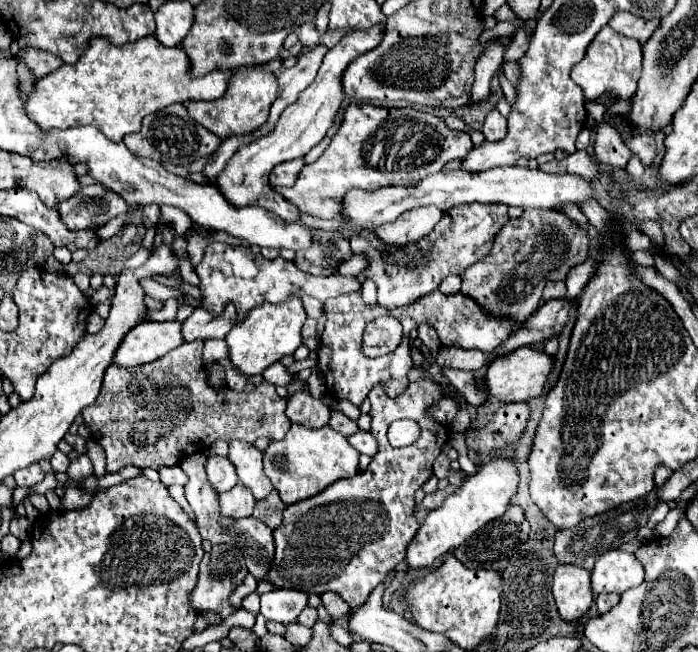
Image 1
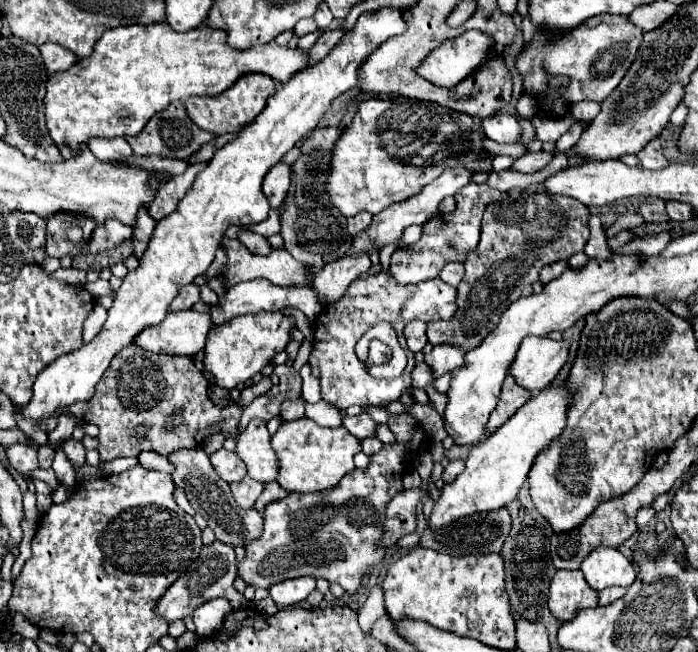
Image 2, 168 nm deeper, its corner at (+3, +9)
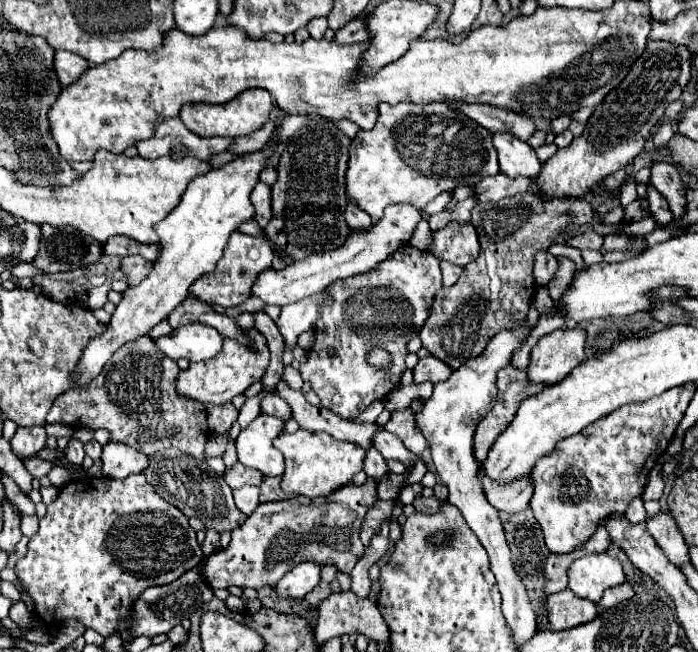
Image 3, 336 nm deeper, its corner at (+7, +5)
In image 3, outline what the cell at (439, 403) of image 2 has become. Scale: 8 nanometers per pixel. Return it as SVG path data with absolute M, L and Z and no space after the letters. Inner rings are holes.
M427 355L425 359L419 359L417 367L413 369L413 383L439 383L445 381L453 371L449 369L449 365L445 365L443 361L439 361L433 355Z

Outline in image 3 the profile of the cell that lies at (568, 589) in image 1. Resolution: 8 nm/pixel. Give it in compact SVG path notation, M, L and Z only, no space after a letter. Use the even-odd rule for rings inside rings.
M569 589L555 593L547 599L549 609L549 627L553 631L573 629L577 625L589 623L599 615L599 609L593 601L581 599L575 593L569 593Z

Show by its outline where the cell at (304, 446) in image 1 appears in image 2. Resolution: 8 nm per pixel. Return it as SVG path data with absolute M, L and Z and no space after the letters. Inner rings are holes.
M303 417L297 421L283 421L277 433L271 437L273 451L279 459L277 483L285 491L323 491L335 487L343 475L355 469L353 457L361 451L359 439L353 437L345 427L321 427L315 421Z

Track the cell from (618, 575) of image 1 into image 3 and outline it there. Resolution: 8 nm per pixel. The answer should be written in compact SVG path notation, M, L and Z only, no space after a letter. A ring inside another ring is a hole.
M591 553L575 561L569 569L569 589L583 599L601 601L601 595L607 587L625 583L625 573L617 557L607 553Z

